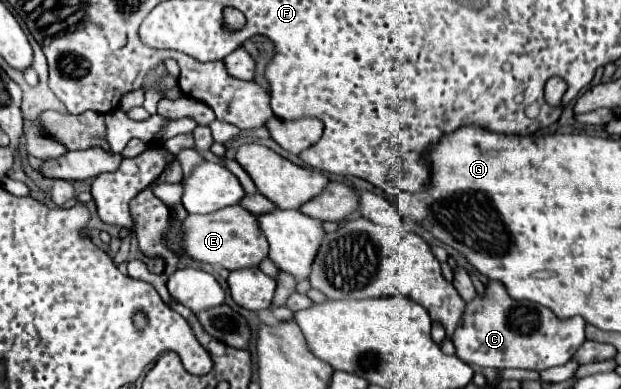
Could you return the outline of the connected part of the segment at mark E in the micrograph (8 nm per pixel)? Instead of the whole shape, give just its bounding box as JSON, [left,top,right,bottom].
[179,205,267,271]

